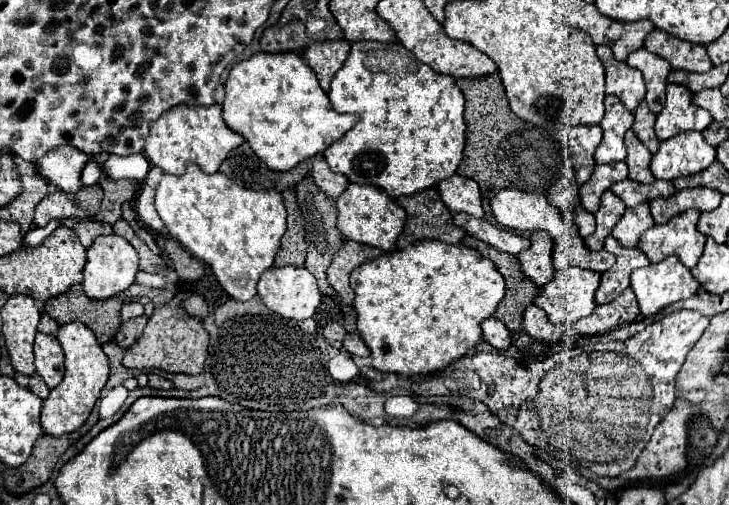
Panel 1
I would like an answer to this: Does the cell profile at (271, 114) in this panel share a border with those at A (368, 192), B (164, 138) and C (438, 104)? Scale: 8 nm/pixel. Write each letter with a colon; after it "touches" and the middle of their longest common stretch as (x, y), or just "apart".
A: apart
B: touches (229, 127)
C: touches (340, 112)

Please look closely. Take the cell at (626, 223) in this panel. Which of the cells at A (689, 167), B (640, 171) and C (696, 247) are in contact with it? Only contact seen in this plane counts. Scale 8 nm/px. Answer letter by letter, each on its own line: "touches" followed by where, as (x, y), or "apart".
A: apart
B: apart
C: touches (643, 233)

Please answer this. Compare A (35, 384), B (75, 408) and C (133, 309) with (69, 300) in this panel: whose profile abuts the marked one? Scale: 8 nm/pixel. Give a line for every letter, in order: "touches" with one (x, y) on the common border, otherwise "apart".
A: apart
B: touches (87, 327)
C: touches (120, 312)

